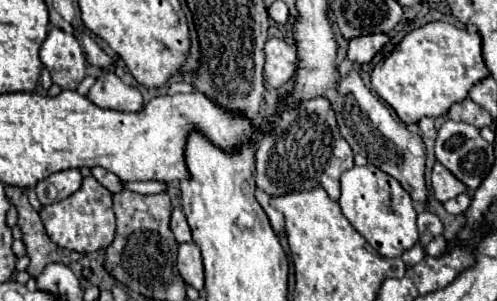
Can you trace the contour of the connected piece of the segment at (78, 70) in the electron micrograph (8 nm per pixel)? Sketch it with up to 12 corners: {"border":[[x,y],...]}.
{"border":[[52,27],[40,59],[52,81],[76,89],[86,75],[80,41]]}

